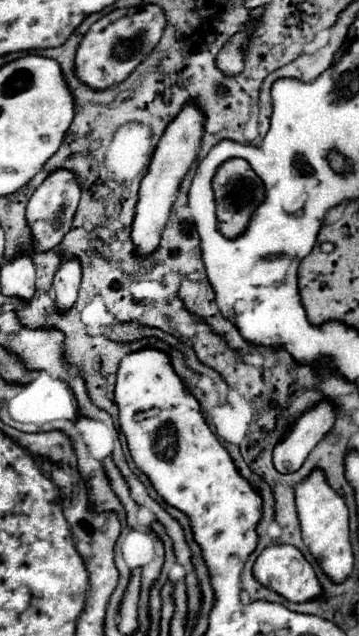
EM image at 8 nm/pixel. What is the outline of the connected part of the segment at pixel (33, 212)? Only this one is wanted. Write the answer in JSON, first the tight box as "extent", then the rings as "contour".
{"extent":[26,169,80,251],"contour":[[[58,169],[44,179],[44,183],[34,191],[26,207],[26,219],[34,237],[34,251],[50,251],[60,245],[62,237],[68,233],[72,225],[72,217],[76,213],[78,201],[80,201],[80,183],[74,171]]]}

